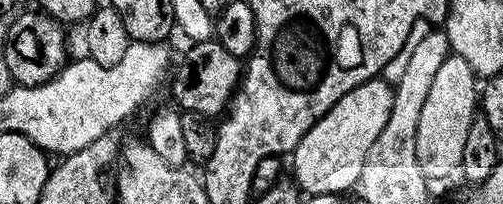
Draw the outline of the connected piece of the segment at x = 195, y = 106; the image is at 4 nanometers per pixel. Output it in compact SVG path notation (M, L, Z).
M216 38L194 42L181 59L177 72L173 75L173 99L181 111L190 111L210 117L221 117L226 114L237 84L241 82L243 63L227 53Z

